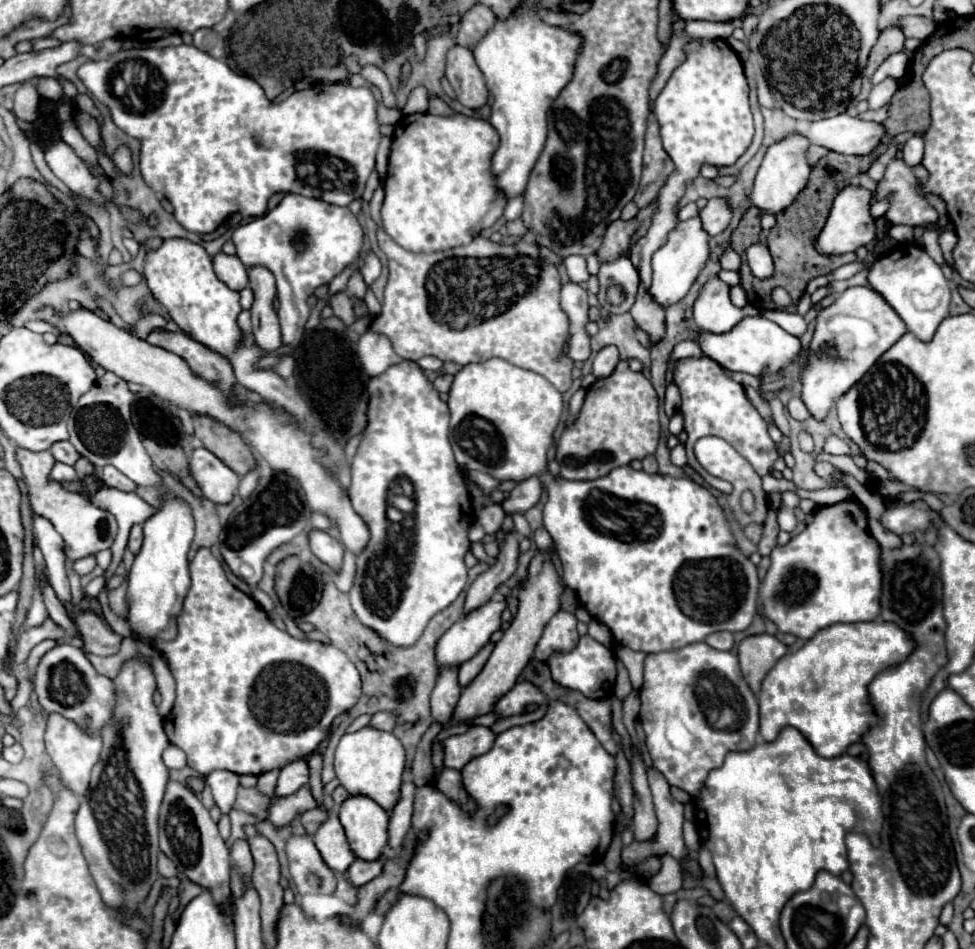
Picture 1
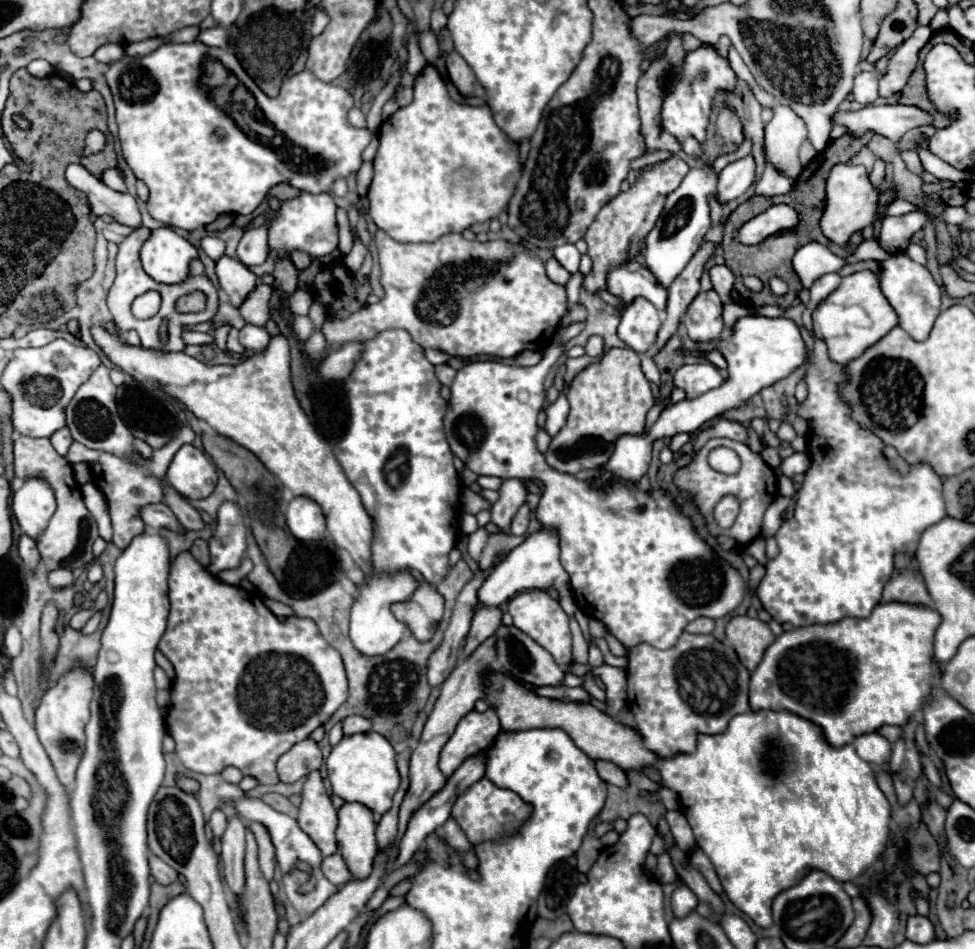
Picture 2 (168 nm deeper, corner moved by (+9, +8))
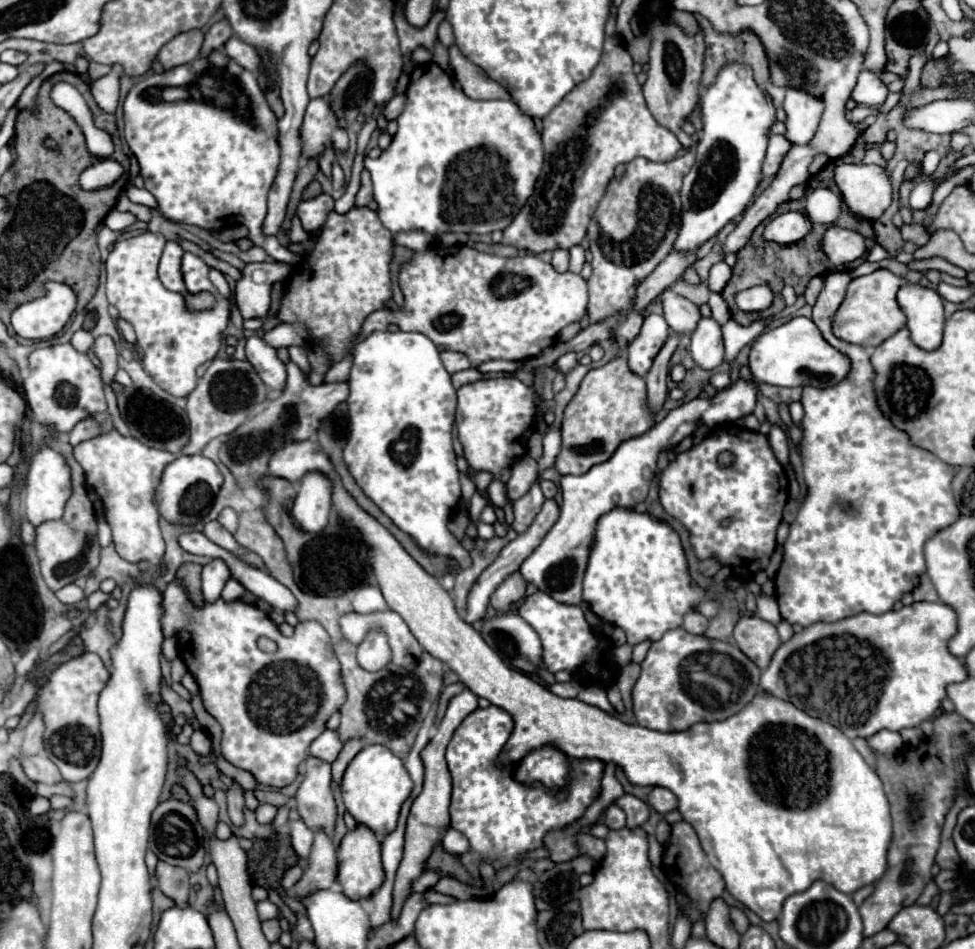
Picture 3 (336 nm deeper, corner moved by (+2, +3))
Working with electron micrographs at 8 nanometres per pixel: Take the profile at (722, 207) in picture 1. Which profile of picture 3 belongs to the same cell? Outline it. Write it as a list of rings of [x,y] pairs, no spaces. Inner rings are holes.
[[[772,135],[768,143],[768,155],[764,161],[764,177],[772,177],[778,173],[784,155],[790,151],[792,143],[784,135]]]

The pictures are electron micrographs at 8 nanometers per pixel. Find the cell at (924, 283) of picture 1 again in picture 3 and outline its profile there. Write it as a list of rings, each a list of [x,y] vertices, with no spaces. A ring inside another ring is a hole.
[[[904,283],[898,291],[898,303],[908,317],[910,339],[924,351],[938,349],[944,331],[942,297],[934,289]]]

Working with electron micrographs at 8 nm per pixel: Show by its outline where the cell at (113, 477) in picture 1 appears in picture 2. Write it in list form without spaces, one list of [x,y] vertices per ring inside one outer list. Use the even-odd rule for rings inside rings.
[[[185,426],[185,428],[177,434],[177,438],[173,438],[171,444],[167,444],[165,448],[155,450],[153,458],[147,460],[143,466],[131,464],[131,462],[121,460],[121,458],[117,458],[117,456],[111,456],[111,454],[107,454],[107,452],[89,450],[89,448],[85,448],[83,444],[77,444],[77,442],[71,444],[71,448],[69,448],[69,452],[67,452],[65,458],[67,458],[71,464],[75,464],[75,462],[87,462],[89,468],[91,468],[91,472],[93,472],[93,484],[105,494],[105,498],[107,498],[107,502],[109,502],[109,512],[111,512],[111,520],[113,520],[113,544],[115,544],[115,546],[119,546],[121,550],[127,548],[129,542],[131,542],[131,538],[137,536],[137,534],[141,534],[141,532],[145,530],[145,524],[143,524],[143,520],[139,518],[139,508],[141,508],[143,504],[153,504],[153,502],[161,502],[161,500],[163,500],[159,480],[165,476],[167,466],[169,466],[173,454],[175,454],[183,444],[193,442],[193,438],[195,438],[195,432],[193,432],[189,426]]]

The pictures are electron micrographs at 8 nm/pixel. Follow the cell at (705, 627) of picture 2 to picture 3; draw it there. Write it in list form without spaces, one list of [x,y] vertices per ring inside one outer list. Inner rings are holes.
[[[692,611],[692,613],[686,613],[686,615],[684,615],[684,623],[682,623],[682,627],[684,627],[688,633],[702,635],[702,633],[706,631],[706,627],[708,627],[708,619],[706,619],[702,613]]]

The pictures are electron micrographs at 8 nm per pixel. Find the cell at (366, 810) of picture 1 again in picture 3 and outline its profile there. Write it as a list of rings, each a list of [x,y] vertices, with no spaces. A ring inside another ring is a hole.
[[[360,825],[354,831],[348,831],[338,847],[338,883],[342,887],[342,893],[348,899],[366,899],[370,897],[382,883],[384,883],[384,869],[380,861],[380,843],[376,835]]]

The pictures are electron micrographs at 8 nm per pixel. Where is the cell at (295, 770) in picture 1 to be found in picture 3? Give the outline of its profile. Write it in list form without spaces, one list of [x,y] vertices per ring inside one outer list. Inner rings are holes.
[[[326,729],[318,739],[312,741],[312,745],[310,745],[310,755],[312,755],[312,757],[320,757],[320,759],[332,763],[332,761],[338,757],[338,753],[340,753],[342,747],[344,747],[344,743],[340,741],[338,731]]]

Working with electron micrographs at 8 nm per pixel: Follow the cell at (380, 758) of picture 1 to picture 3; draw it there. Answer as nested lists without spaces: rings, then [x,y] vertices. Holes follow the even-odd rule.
[[[368,745],[364,747],[348,765],[342,779],[342,797],[346,811],[356,819],[356,823],[370,827],[376,835],[384,837],[396,829],[398,813],[402,803],[408,799],[412,791],[412,779],[404,769],[400,757],[396,757],[384,745]]]

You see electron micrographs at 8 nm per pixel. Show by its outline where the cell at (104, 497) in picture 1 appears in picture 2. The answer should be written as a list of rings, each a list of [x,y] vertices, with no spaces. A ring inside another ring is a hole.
[[[147,504],[141,508],[141,520],[149,528],[171,528],[171,530],[181,530],[175,514],[169,510],[167,504]]]

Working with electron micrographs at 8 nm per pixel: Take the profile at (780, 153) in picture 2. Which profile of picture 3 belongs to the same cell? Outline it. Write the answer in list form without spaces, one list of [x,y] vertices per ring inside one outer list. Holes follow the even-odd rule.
[[[788,89],[784,109],[788,113],[786,137],[798,145],[810,143],[822,117],[824,101],[820,101],[820,97],[812,97],[802,89]]]

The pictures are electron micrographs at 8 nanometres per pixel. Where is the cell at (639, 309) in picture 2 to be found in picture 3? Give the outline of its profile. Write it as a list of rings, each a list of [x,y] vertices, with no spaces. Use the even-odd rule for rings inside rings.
[[[648,315],[640,335],[628,345],[628,367],[632,373],[644,377],[652,367],[654,357],[670,335],[670,327],[662,315]]]

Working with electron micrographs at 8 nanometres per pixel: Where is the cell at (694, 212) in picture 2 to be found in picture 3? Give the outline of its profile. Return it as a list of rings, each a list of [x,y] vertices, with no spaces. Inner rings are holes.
[[[748,63],[724,65],[714,83],[700,95],[702,137],[696,147],[696,161],[684,177],[682,229],[674,243],[676,251],[692,251],[714,237],[726,223],[746,211],[756,187],[762,183],[762,163],[766,157],[770,127],[776,121],[772,97],[764,93]]]

